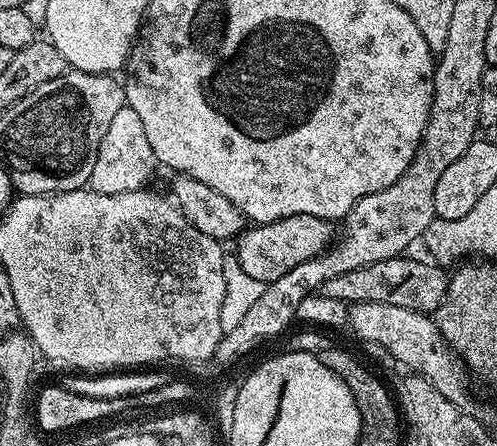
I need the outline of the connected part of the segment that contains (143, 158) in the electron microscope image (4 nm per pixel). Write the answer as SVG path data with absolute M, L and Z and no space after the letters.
M126 105L115 113L111 125L107 125L107 133L103 133L103 141L99 141L99 149L95 157L95 169L91 169L88 186L99 193L131 193L140 191L153 175L153 170L158 170L159 164L147 142L147 133L143 129L140 118Z

